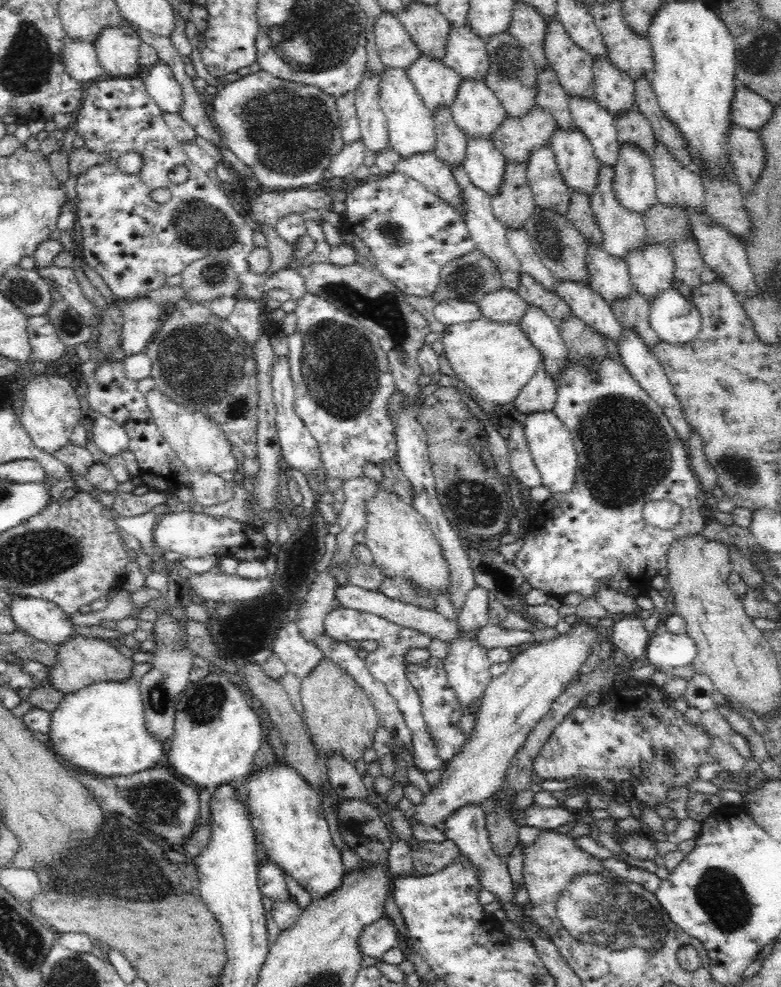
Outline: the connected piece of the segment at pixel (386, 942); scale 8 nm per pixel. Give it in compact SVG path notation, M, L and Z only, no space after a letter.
M382 916L362 929L359 936L359 948L363 956L372 956L382 960L384 952L394 948L397 942L398 931L389 916Z

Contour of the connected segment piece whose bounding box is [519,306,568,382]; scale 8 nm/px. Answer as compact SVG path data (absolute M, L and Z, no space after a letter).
M528 306L519 325L528 340L541 352L543 369L558 382L562 370L566 370L568 347L552 319L539 308Z

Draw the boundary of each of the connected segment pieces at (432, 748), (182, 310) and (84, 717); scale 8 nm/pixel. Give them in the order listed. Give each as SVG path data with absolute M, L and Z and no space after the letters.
M342 605L326 615L324 627L326 628L326 634L339 642L372 640L380 644L376 651L368 653L365 664L371 674L386 686L387 692L396 700L398 708L401 710L405 723L412 733L415 767L420 771L424 770L424 772L438 770L444 762L438 757L436 745L434 745L424 720L421 699L418 697L416 689L406 679L405 668L408 663L404 659L406 652L412 650L412 648L424 648L428 651L432 638L420 633L418 630L404 629L404 626L396 625L396 622L389 622L386 618L377 617L376 614L344 609Z
M183 298L165 315L161 327L147 344L144 352L152 359L151 377L155 388L167 394L174 402L189 406L218 424L227 439L238 446L249 459L257 458L257 427L259 390L257 364L252 344L246 344L226 318L216 316L209 305L190 302Z
M135 664L133 678L125 682L98 682L76 693L65 694L58 708L51 712L50 730L47 738L51 752L60 757L65 767L81 770L100 778L110 776L132 776L156 766L165 755L164 743L152 738L144 720L144 705L140 695L140 682L152 669L152 664Z

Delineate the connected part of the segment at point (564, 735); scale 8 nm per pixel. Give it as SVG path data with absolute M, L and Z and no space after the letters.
M626 682L619 684L617 688L611 688L604 697L583 700L554 728L534 760L534 773L543 780L566 780L571 776L581 782L586 780L587 784L580 786L593 789L593 793L587 795L587 810L606 809L612 800L622 798L628 803L631 815L644 826L641 809L643 805L648 805L653 810L659 804L666 805L666 793L670 788L685 786L699 779L696 772L698 767L714 762L714 758L708 753L712 736L703 729L702 723L692 725L686 722L682 715L684 712L672 708L671 701L660 689L653 690L641 683L634 687Z

